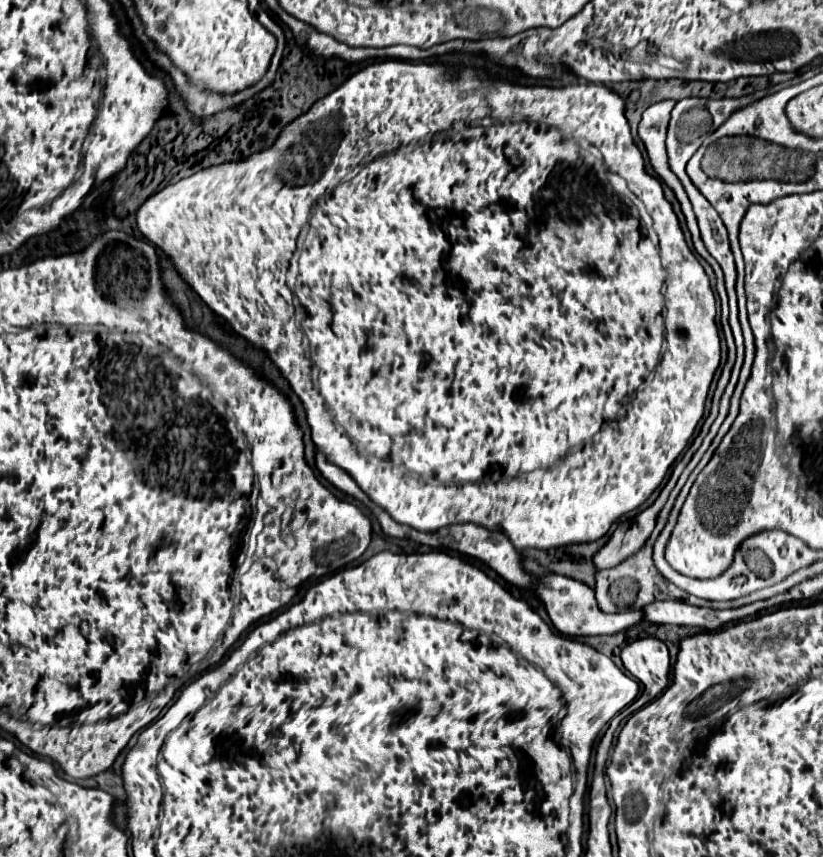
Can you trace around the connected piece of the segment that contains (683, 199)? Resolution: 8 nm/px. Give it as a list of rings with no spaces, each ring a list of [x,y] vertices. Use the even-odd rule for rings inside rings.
[[[659,101],[659,103],[655,103],[655,105],[651,105],[649,109],[645,109],[645,113],[643,113],[643,119],[641,119],[641,123],[639,123],[639,129],[637,129],[637,135],[639,135],[639,139],[643,141],[643,145],[645,145],[645,149],[647,149],[647,155],[649,155],[649,163],[651,163],[651,167],[653,167],[653,171],[659,175],[659,179],[669,187],[669,189],[673,189],[673,193],[675,193],[675,197],[677,197],[677,201],[681,203],[681,211],[683,211],[683,215],[685,215],[685,221],[687,221],[687,229],[691,231],[691,239],[693,239],[693,247],[695,247],[695,251],[709,263],[709,265],[713,265],[713,257],[707,253],[707,249],[705,249],[705,245],[703,245],[703,241],[701,241],[701,237],[699,237],[699,229],[697,229],[697,219],[695,219],[695,213],[693,213],[693,209],[691,209],[691,203],[689,203],[689,199],[687,199],[687,195],[685,195],[685,191],[683,191],[683,187],[681,187],[681,183],[679,183],[679,179],[669,171],[669,165],[667,165],[667,151],[665,151],[665,135],[667,135],[667,125],[669,125],[669,113],[671,113],[671,109],[675,107],[675,101]]]

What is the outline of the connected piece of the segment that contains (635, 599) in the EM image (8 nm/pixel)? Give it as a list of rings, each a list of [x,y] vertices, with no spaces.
[[[651,533],[651,539],[647,539],[647,547],[643,547],[643,551],[637,551],[635,555],[631,555],[631,559],[625,559],[623,563],[609,567],[609,569],[601,569],[595,573],[595,597],[597,597],[597,605],[603,613],[617,613],[617,611],[627,611],[627,609],[641,609],[643,605],[649,605],[657,599],[681,599],[689,605],[697,605],[697,607],[709,607],[707,599],[699,599],[693,595],[683,593],[681,589],[677,589],[673,583],[669,583],[667,579],[663,579],[663,575],[655,569],[651,553],[653,553],[653,543],[657,539],[657,533]]]

